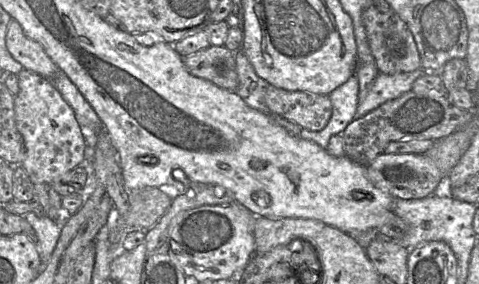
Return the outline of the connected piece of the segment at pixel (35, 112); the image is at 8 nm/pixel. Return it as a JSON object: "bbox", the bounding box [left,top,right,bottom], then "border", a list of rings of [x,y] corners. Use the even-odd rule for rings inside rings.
{"bbox":[14,69,86,184],"border":[[[22,69],[18,76],[19,92],[14,96],[16,126],[22,135],[25,158],[21,166],[33,184],[47,184],[79,166],[86,158],[86,141],[71,106],[50,79]]]}

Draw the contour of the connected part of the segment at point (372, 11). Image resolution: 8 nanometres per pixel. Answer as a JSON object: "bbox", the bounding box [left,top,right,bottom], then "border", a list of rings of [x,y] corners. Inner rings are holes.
{"bbox":[362,5,421,73],"border":[[[371,5],[363,11],[362,21],[379,73],[412,72],[421,68],[420,56],[412,32],[396,12],[384,13],[375,5]]]}

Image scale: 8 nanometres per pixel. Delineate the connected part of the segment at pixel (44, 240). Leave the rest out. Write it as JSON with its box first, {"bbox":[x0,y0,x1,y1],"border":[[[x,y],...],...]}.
{"bbox":[23,212,62,264],"border":[[[27,212],[23,217],[32,226],[37,235],[36,248],[42,264],[50,260],[62,231],[62,224],[53,221],[50,217],[38,216],[33,212]]]}

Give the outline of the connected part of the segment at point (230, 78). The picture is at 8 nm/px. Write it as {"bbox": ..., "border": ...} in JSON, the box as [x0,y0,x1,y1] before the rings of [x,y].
{"bbox":[183,46,239,91],"border":[[[211,46],[189,57],[183,57],[188,71],[198,78],[236,91],[239,79],[235,53],[225,46]]]}

